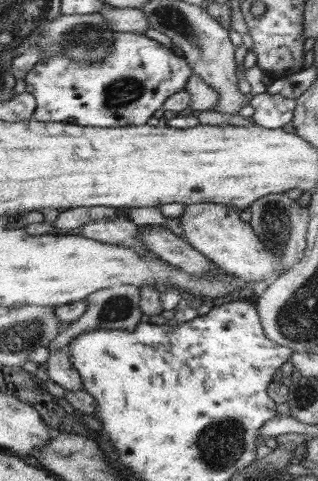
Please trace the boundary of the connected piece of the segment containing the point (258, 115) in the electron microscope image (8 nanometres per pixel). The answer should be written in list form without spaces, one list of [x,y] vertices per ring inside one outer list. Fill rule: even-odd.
[[[263,92],[255,95],[249,105],[254,107],[252,123],[276,130],[292,121],[296,100],[280,94]]]

